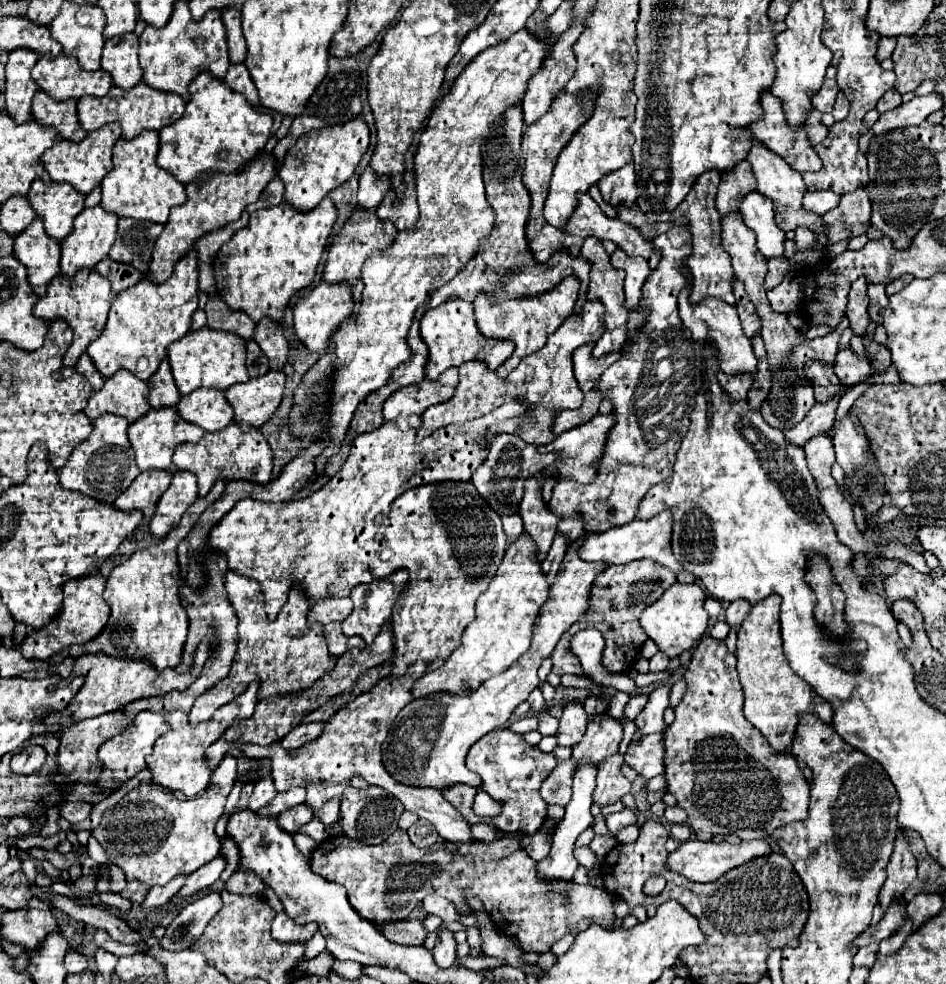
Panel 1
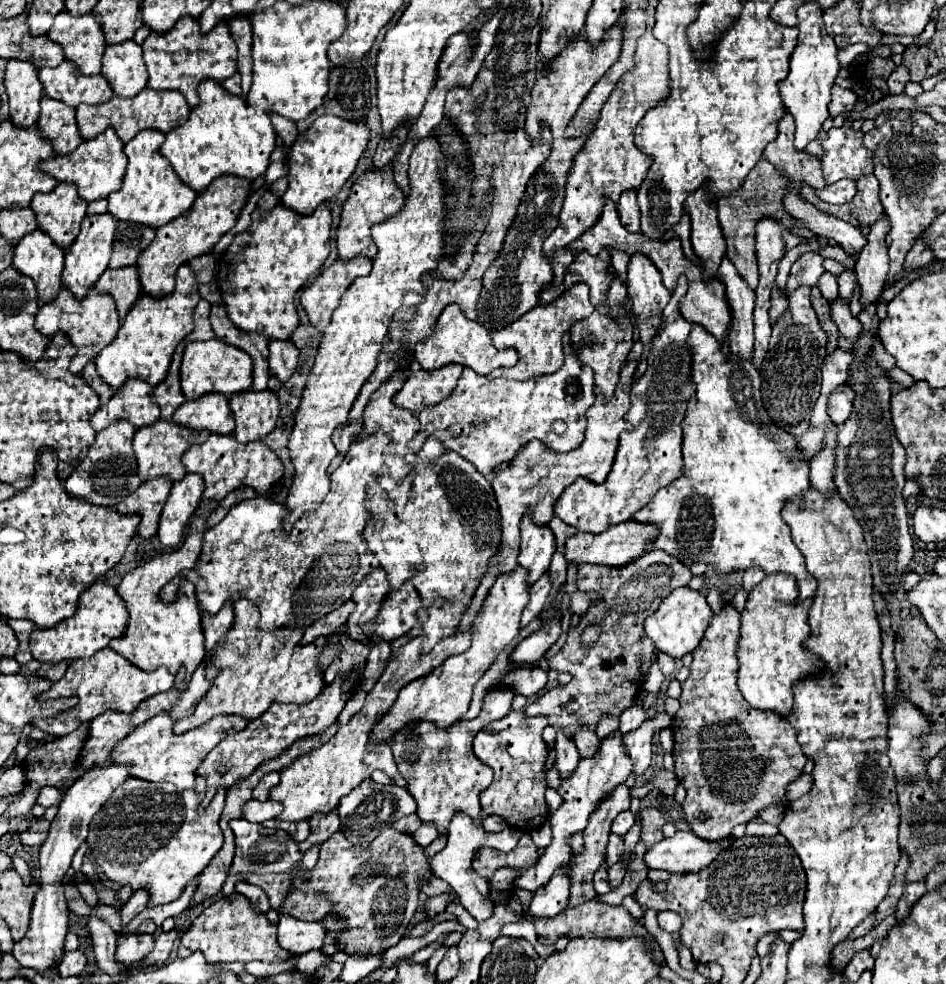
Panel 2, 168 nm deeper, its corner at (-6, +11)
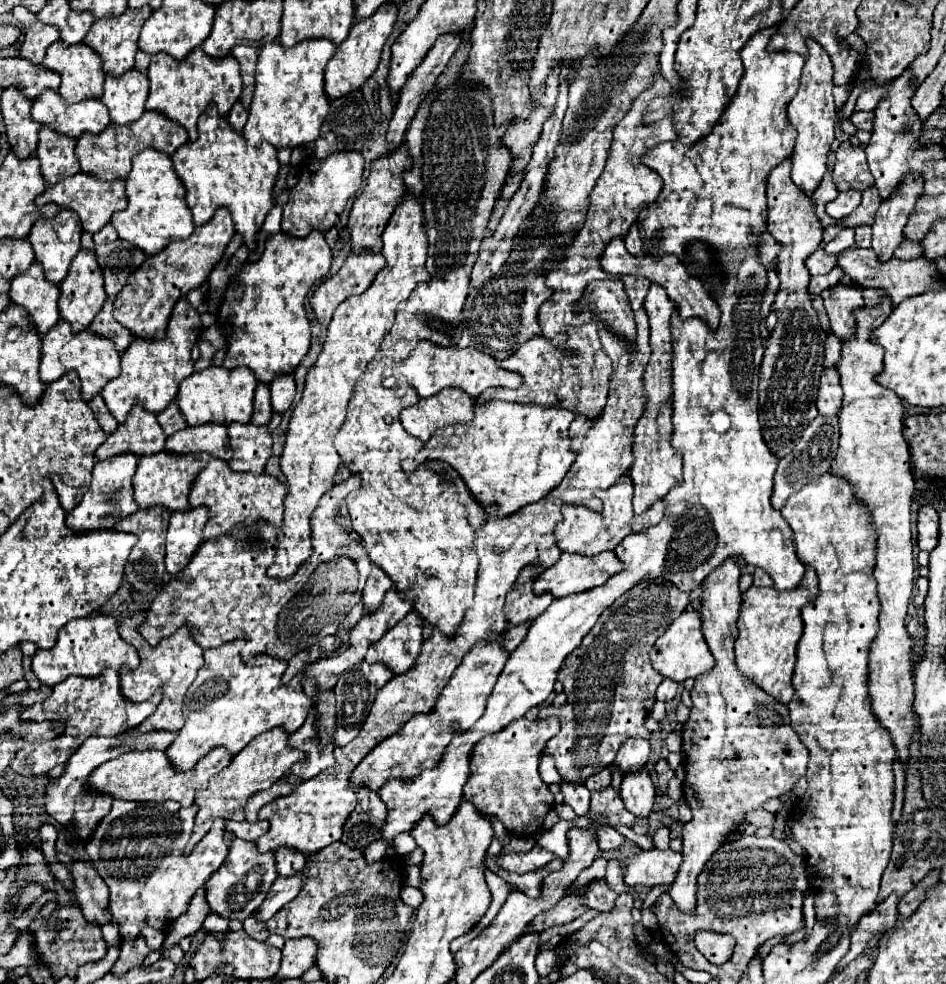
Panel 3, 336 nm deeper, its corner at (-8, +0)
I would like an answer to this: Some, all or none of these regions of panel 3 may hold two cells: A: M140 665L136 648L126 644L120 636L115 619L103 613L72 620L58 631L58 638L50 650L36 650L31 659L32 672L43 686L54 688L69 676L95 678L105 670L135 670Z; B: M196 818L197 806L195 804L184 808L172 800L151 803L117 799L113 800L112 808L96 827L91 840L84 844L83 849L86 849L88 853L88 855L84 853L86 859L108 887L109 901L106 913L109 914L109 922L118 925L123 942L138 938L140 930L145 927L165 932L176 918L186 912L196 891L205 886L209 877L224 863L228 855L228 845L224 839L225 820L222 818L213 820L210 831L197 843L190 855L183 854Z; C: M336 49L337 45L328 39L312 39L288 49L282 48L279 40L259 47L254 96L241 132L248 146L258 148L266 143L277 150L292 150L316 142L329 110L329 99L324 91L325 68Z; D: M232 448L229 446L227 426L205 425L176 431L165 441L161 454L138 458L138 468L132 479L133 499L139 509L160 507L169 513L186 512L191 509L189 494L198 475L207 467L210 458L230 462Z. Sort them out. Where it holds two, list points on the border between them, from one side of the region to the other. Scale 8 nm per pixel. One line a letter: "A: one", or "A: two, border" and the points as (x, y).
A: one
B: one
C: one
D: two, border (165, 451), (178, 454), (207, 453), (211, 457)

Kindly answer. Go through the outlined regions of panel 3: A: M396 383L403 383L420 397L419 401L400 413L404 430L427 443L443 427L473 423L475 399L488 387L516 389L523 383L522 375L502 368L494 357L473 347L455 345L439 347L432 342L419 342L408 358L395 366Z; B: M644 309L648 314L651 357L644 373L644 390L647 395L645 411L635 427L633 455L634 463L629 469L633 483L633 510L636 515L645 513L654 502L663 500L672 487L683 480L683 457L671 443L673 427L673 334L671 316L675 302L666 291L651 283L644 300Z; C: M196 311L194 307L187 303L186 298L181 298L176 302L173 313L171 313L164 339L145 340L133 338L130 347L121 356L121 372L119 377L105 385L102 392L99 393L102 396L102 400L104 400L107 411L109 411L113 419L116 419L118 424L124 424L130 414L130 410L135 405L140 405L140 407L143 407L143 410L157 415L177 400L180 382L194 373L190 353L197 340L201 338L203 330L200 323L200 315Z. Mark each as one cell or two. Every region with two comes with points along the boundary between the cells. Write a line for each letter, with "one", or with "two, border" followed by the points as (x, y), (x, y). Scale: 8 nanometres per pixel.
A: two, border (420, 399), (430, 397), (451, 386), (455, 389), (461, 389), (473, 401)
B: one
C: one

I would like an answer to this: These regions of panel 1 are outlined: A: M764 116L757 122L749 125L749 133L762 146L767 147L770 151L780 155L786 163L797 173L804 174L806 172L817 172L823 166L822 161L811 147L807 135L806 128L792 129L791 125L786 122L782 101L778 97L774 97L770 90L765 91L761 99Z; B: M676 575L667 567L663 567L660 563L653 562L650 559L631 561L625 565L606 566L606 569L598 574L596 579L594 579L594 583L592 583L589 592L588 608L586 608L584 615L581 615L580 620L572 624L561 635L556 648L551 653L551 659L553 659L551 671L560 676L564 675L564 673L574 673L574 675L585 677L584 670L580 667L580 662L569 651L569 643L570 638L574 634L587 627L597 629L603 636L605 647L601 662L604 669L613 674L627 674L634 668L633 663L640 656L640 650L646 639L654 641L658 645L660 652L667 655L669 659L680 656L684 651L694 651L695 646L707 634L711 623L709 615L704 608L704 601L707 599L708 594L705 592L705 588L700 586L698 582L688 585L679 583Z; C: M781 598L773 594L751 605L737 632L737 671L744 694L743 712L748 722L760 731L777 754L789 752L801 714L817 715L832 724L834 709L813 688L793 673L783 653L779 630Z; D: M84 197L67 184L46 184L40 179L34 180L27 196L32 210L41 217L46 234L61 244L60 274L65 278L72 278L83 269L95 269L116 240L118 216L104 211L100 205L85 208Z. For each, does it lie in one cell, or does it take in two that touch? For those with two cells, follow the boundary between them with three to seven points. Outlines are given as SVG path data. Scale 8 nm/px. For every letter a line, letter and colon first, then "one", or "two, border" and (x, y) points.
A: one
B: two, border (677, 582), (673, 583), (640, 613), (638, 621), (648, 638)
C: one
D: two, border (84, 207), (74, 218), (72, 229), (60, 243)

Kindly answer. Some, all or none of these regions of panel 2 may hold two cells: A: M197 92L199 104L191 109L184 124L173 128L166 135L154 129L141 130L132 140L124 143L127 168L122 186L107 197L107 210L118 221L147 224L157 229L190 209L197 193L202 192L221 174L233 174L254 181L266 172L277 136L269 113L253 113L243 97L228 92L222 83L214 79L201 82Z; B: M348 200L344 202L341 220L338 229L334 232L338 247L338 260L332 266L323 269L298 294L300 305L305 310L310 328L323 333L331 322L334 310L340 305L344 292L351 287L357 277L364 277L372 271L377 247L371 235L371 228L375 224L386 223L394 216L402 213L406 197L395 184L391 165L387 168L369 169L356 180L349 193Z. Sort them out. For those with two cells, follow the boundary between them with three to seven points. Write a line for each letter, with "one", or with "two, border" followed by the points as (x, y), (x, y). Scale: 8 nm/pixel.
A: two, border (165, 135), (159, 152), (169, 162), (175, 173), (190, 188), (197, 192)
B: two, border (338, 259), (347, 260), (360, 255), (372, 261)

